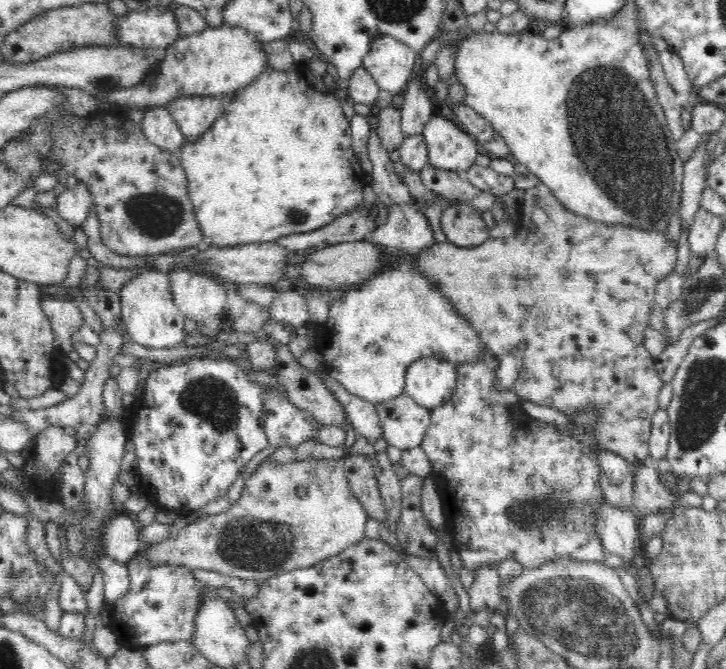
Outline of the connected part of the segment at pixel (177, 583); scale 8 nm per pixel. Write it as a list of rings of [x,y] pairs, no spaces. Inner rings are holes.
[[[136,555],[126,565],[130,577],[129,591],[115,600],[108,615],[108,626],[117,635],[121,646],[139,651],[158,642],[191,642],[202,592],[210,592],[214,588],[196,579],[187,566],[168,563],[150,565],[150,561],[142,555]]]

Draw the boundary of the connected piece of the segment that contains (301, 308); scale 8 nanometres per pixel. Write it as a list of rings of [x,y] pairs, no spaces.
[[[298,290],[279,293],[276,300],[267,307],[275,322],[281,322],[286,328],[300,332],[306,322],[310,321],[306,296]]]

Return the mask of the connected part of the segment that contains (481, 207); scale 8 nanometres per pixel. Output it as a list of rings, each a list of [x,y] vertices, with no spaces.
[[[426,162],[426,166],[420,170],[420,177],[422,184],[440,197],[448,199],[452,204],[464,203],[473,206],[479,213],[491,210],[492,205],[498,200],[489,192],[474,186],[468,180],[467,173],[462,170],[448,172],[434,168]]]

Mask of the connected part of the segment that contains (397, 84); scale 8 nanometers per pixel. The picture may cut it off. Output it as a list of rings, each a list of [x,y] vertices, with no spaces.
[[[388,35],[372,40],[370,45],[363,67],[382,90],[393,94],[402,92],[419,65],[419,53]]]

